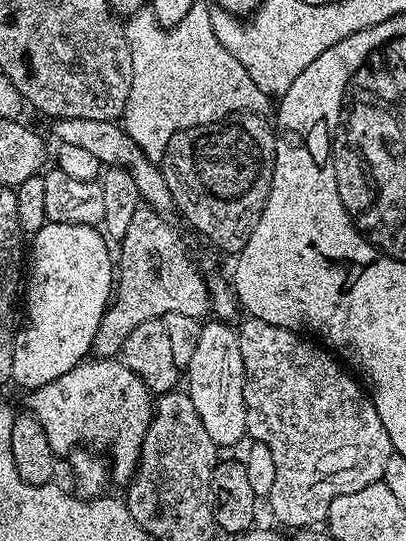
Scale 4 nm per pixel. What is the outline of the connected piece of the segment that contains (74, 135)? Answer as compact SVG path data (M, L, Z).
M59 118L52 123L53 134L60 144L72 144L90 151L97 156L106 167L121 166L135 176L135 185L141 193L142 203L152 206L158 212L165 212L173 206L173 198L167 188L167 180L161 174L160 165L152 162L146 154L127 136L124 125L117 122L100 122L99 120L75 120L74 118Z

